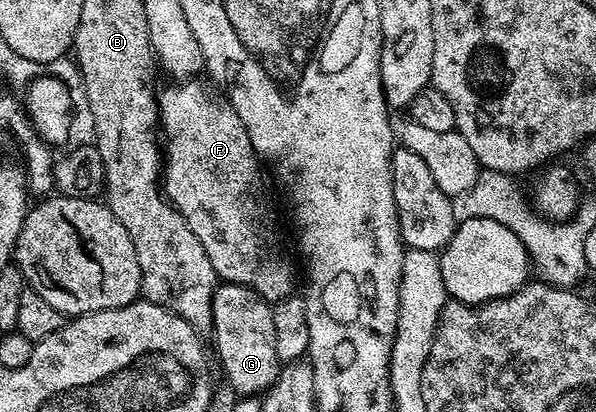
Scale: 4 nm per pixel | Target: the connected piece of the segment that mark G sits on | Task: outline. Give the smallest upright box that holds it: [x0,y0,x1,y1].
[211,283,281,396]

